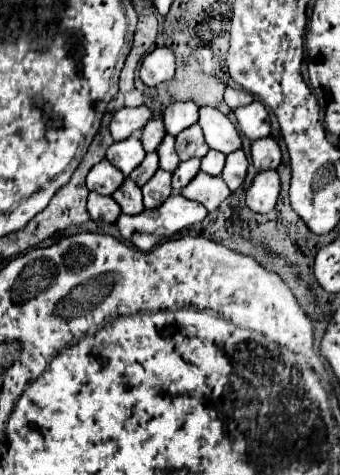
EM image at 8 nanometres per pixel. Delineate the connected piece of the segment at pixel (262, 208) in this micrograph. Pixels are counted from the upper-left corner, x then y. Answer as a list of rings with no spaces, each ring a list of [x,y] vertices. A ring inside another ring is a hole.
[[[275,170],[257,172],[249,190],[247,190],[247,206],[253,212],[271,212],[277,204],[279,196],[279,176]]]

